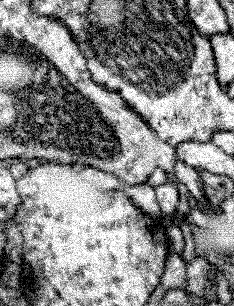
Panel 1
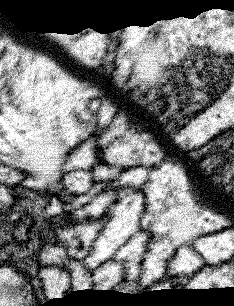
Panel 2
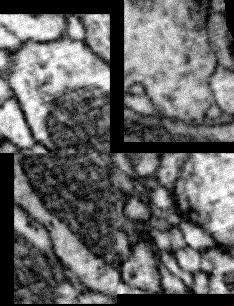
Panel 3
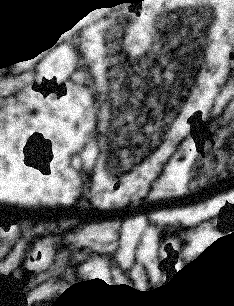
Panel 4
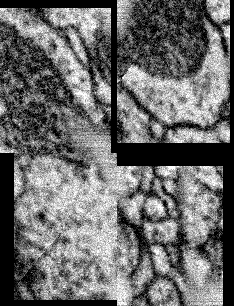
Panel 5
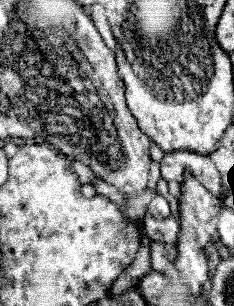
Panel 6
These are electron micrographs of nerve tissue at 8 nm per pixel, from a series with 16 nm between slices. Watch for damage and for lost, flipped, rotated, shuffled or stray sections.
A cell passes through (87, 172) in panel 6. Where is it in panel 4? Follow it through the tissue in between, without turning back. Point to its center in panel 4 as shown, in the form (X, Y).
(89, 153)

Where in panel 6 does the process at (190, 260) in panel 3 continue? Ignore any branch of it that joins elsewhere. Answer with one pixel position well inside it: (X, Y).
(159, 208)

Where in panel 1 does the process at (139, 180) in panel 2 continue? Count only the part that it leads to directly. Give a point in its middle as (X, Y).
(164, 153)

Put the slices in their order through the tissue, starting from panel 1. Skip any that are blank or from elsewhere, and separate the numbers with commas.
1, 2, 3, 4, 5, 6

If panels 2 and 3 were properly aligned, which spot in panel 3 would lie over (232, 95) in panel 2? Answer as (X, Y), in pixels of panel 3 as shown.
(105, 273)

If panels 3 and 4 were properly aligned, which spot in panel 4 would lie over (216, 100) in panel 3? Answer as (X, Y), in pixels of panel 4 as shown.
(67, 77)

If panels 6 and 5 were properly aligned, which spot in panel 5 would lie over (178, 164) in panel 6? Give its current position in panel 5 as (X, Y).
(179, 137)

